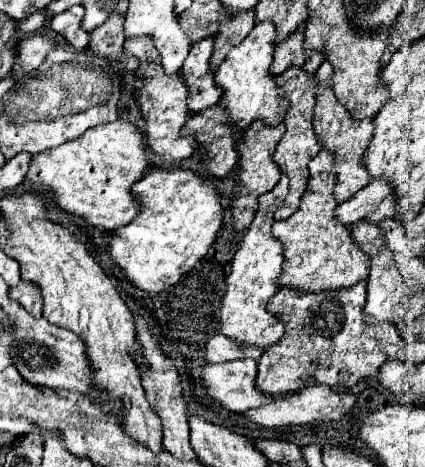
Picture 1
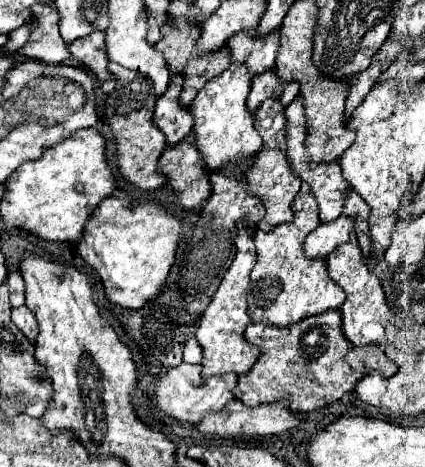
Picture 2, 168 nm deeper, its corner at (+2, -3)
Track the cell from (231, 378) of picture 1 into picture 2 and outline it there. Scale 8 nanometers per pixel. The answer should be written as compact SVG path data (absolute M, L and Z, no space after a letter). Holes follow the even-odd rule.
M182 363L178 367L172 367L166 375L162 375L158 379L158 383L152 391L152 395L156 397L154 405L174 419L198 423L208 413L218 413L220 409L224 409L224 403L236 401L236 397L234 397L236 381L238 381L238 377L232 377L232 373L228 377L202 377L200 365Z

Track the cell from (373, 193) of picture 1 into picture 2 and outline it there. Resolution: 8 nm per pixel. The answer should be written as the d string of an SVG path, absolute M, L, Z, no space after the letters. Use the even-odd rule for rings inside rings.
M338 217L336 221L320 223L318 229L314 229L306 237L306 255L308 257L326 257L342 243L356 243L356 229L352 217Z

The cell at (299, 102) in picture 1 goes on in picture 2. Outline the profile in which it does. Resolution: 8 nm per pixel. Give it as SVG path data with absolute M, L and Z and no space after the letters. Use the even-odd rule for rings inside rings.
M272 97L272 101L264 101L264 105L260 105L260 109L254 115L256 117L256 129L264 139L264 147L258 151L254 165L248 171L248 185L250 185L250 191L264 201L264 207L266 207L266 215L258 225L258 229L262 229L262 231L270 231L280 223L292 221L290 203L296 197L296 193L300 191L300 183L302 183L292 173L292 165L288 165L286 135L284 135L284 113L286 113L286 109L280 109L280 101L276 101Z

